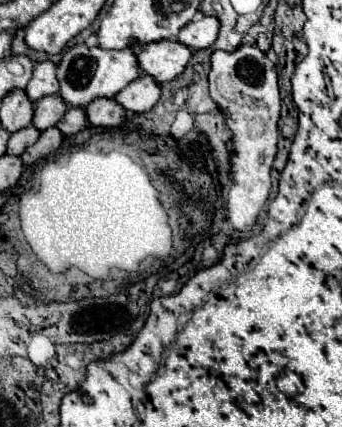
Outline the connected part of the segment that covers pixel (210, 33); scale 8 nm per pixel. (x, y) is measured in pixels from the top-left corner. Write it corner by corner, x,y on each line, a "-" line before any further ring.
215,16
195,18
187,26
183,26
183,30
179,32
179,42
183,42
185,46
189,46
191,50
209,48
217,40
219,26
221,24
219,24
219,20

